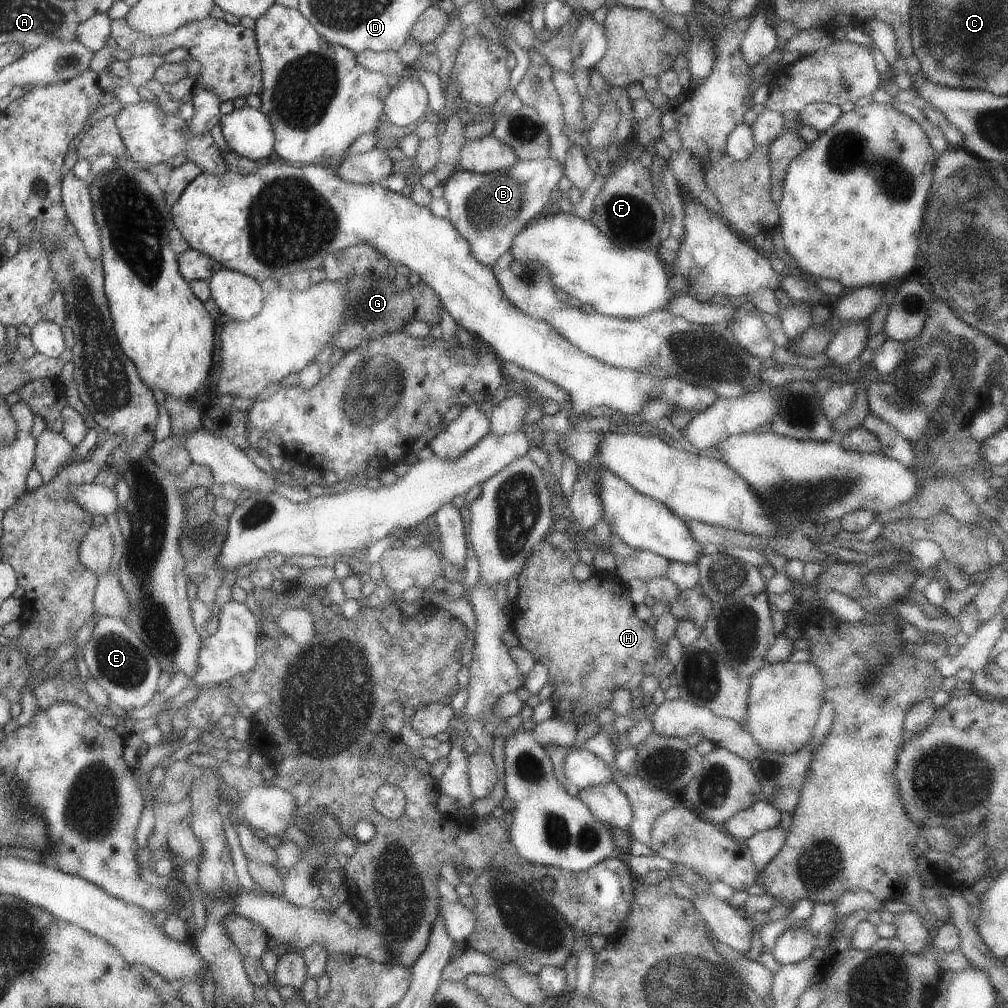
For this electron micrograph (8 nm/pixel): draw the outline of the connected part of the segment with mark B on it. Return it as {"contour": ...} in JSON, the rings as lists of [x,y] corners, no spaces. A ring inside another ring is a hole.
{"contour":[[[554,158],[527,161],[520,159],[506,172],[483,175],[458,168],[442,183],[442,198],[448,202],[448,220],[471,244],[472,254],[484,265],[494,268],[498,258],[512,248],[516,234],[536,218],[556,195],[565,168]]]}

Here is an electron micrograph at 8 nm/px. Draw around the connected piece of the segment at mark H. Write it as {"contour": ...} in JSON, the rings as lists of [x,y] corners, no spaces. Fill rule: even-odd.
{"contour":[[[543,539],[534,548],[533,554],[527,560],[524,571],[518,576],[518,580],[514,581],[514,596],[510,615],[512,626],[510,632],[516,637],[520,647],[531,652],[536,662],[546,665],[549,669],[550,683],[555,685],[554,692],[550,697],[554,703],[554,716],[552,718],[574,722],[574,725],[580,728],[586,721],[596,719],[600,712],[610,707],[616,690],[620,690],[620,688],[630,691],[640,690],[640,687],[644,686],[644,682],[641,681],[646,676],[653,676],[659,680],[665,677],[671,679],[675,674],[675,666],[671,664],[666,656],[667,642],[659,641],[657,638],[660,638],[660,636],[656,634],[652,626],[648,626],[648,622],[644,622],[644,618],[640,618],[640,606],[636,606],[636,598],[632,598],[632,586],[629,586],[629,582],[625,582],[620,578],[620,574],[616,572],[594,572],[588,580],[584,580],[584,582],[577,581],[573,576],[573,562],[576,552],[564,550],[562,562],[556,565],[554,564],[554,548],[549,541]]]}

